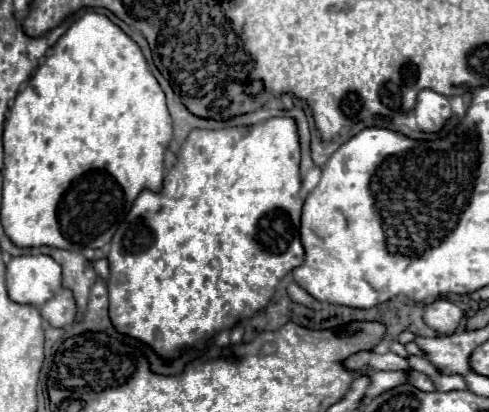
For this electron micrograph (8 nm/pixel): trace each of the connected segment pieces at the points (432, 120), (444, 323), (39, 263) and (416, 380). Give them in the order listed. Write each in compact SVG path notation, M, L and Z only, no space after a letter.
M422 90L416 98L414 116L418 122L418 128L424 132L438 132L444 122L452 116L450 100L434 90Z
M436 300L424 310L426 326L436 330L438 334L454 334L464 316L466 312L448 300Z
M46 254L14 256L6 266L6 286L14 302L40 306L62 290L62 272Z
M410 370L410 382L412 382L414 386L418 386L420 390L424 390L424 392L432 392L432 390L436 390L434 384L432 384L432 380L430 380L426 374L416 372L416 370Z

